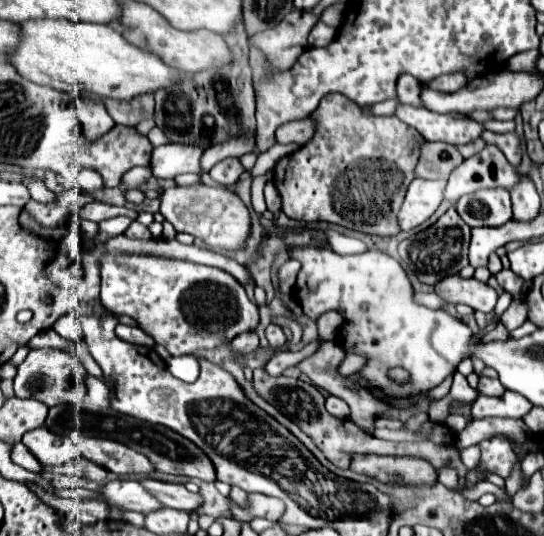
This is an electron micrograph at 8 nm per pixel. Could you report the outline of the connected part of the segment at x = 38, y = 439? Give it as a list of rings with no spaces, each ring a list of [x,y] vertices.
[[[44,425],[24,433],[24,445],[36,455],[36,459],[44,467],[62,465],[66,461],[80,457],[80,451],[74,447],[68,435],[54,435],[52,431],[46,431]]]

